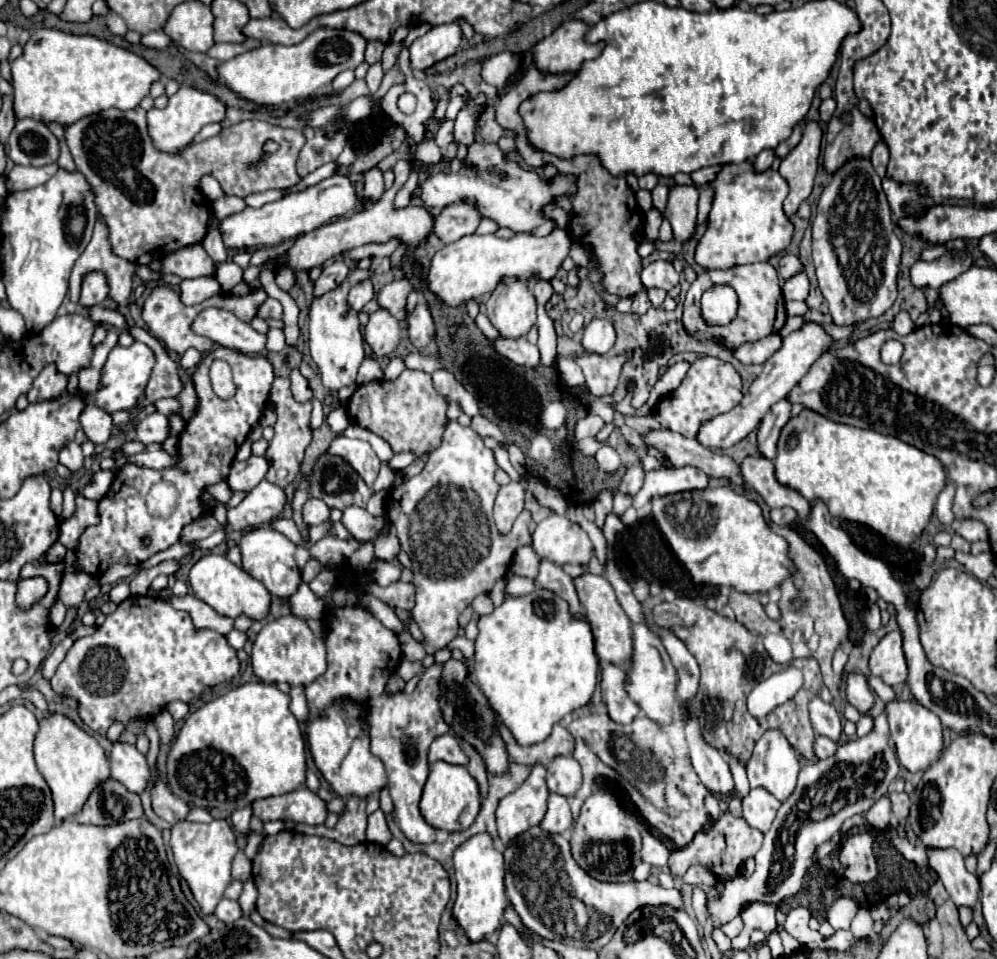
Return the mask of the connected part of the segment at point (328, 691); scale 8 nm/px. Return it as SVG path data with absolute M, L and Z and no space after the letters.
M330 608L324 614L324 626L328 670L304 688L310 716L322 714L322 710L336 698L350 698L368 706L370 750L386 768L388 790L394 800L394 818L408 840L418 844L434 842L434 828L426 824L420 814L420 796L428 778L428 746L434 738L448 732L448 724L444 722L438 706L442 664L430 666L412 694L386 694L384 684L400 664L400 644L396 632L388 630L364 608Z

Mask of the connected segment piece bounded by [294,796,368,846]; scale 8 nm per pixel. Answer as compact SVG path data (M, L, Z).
M350 796L346 798L346 812L340 816L336 828L326 826L308 826L308 824L296 824L296 832L308 834L308 836L322 836L336 840L344 846L356 846L366 842L366 812L362 810L366 804L366 798Z

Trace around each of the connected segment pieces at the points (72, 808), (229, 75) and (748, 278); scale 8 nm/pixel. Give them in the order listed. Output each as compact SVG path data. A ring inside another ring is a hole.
M50 712L40 720L40 730L34 740L34 756L38 770L52 790L56 822L80 812L90 792L110 776L108 760L96 738L84 732L72 718L58 712Z
M318 28L304 42L300 42L296 46L264 44L260 48L238 54L232 60L222 62L218 66L218 74L220 74L222 82L228 88L232 88L238 96L242 96L246 100L252 100L254 104L260 104L260 106L282 106L282 104L292 104L292 102L298 102L302 98L312 96L318 88L328 86L340 72L344 72L348 68L356 70L364 62L364 50L366 50L366 40L358 32L350 32L350 30L342 30L342 28L340 30Z
M768 262L736 266L732 270L708 270L699 275L691 284L690 290L686 294L686 300L684 300L686 330L700 340L702 338L710 340L714 336L720 336L720 338L724 338L726 346L740 346L744 342L756 342L768 334L780 332L784 322L786 322L786 308L784 308L782 292L778 286L778 274L772 268L772 264L768 264ZM718 284L726 284L738 294L738 314L736 314L736 320L732 320L732 324L728 324L728 326L712 326L700 316L700 298L702 298L704 290L708 290L710 286L718 286Z

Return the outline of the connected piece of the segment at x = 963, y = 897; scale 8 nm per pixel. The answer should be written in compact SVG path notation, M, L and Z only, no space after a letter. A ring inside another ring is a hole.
M926 848L926 856L928 856L930 868L938 874L938 878L946 886L952 902L956 906L974 906L980 896L980 884L978 884L978 876L974 876L966 870L964 856L960 856L960 852L956 852L956 848Z

